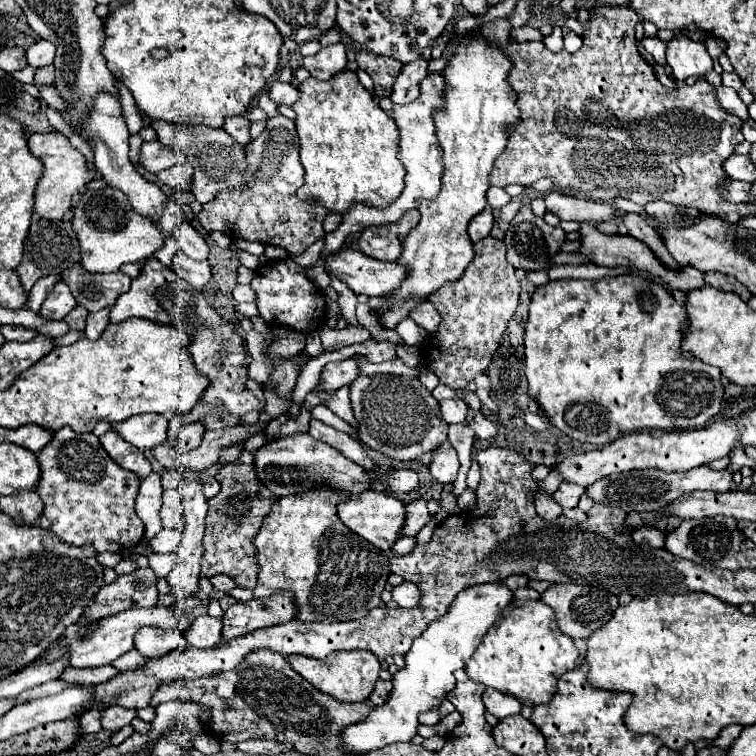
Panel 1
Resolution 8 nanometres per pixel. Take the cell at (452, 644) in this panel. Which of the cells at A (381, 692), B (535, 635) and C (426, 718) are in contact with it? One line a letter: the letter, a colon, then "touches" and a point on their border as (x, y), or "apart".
A: touches (388, 695)
B: touches (487, 631)
C: touches (424, 710)

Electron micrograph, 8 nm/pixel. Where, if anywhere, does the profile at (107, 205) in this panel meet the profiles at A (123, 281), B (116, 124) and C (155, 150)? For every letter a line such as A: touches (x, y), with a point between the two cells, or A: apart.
A: touches (103, 272)
B: touches (130, 205)
C: apart

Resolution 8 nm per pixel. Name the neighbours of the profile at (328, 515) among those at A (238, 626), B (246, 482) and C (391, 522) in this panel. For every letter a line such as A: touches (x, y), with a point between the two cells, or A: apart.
A: touches (284, 592)
B: touches (256, 548)
C: touches (354, 531)

